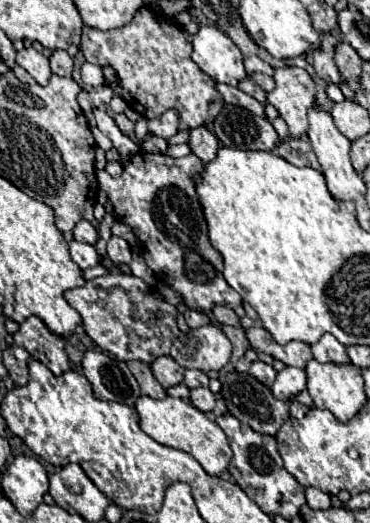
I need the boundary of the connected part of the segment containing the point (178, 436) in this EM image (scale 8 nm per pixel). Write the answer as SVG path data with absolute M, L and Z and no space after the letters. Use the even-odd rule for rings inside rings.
M141 396L135 408L139 412L143 432L147 432L153 440L157 440L163 446L191 454L203 466L203 470L211 476L219 476L227 470L233 458L233 452L229 448L225 432L215 422L211 422L201 410L197 410L191 402L181 398L171 398L171 396L167 396L165 400Z

